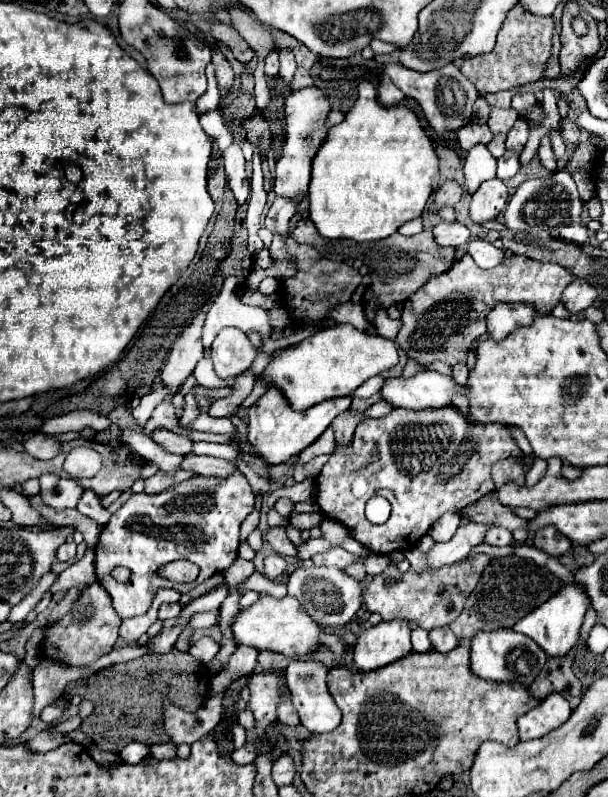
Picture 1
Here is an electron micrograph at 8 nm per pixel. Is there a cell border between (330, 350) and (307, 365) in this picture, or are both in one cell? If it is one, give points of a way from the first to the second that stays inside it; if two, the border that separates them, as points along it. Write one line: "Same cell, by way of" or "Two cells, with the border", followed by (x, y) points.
Same cell, by way of (320, 363)

